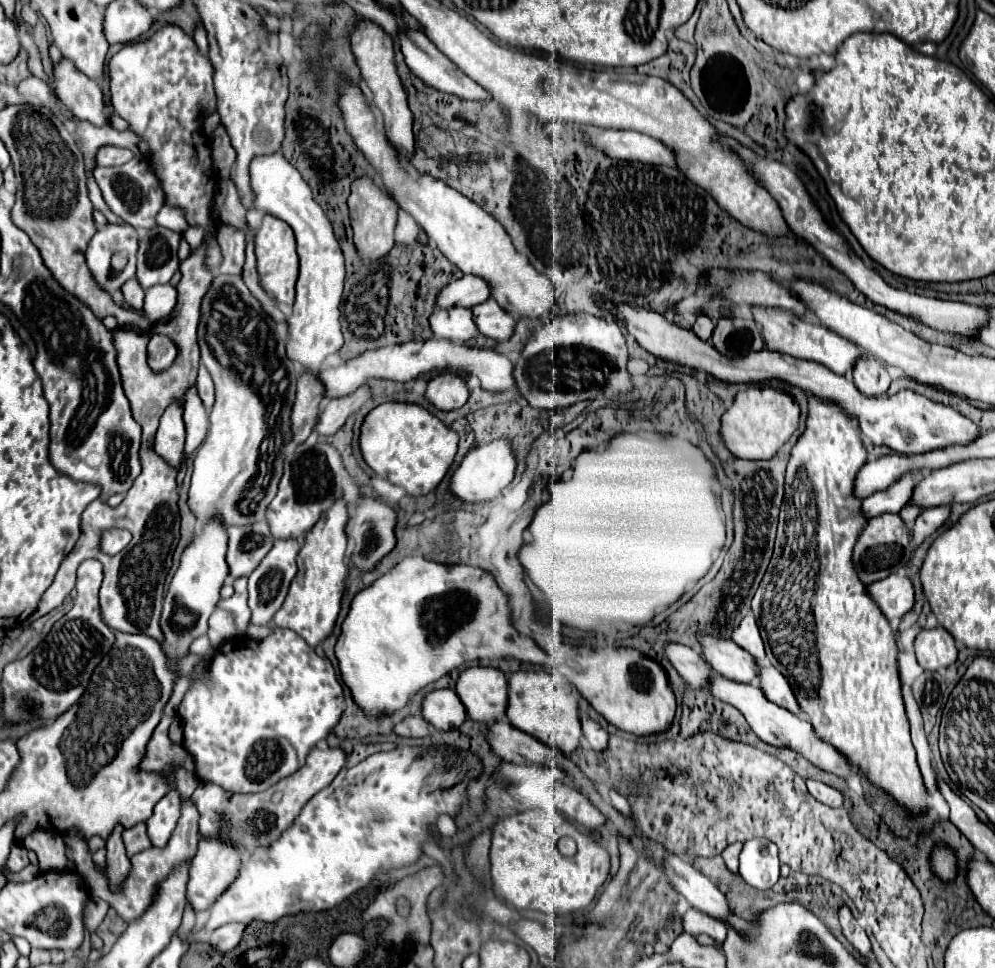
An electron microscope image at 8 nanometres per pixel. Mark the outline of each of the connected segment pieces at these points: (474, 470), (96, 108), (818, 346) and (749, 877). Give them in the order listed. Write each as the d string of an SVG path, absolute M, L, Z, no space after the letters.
M497 439L485 447L475 447L465 455L465 459L461 461L461 465L451 477L449 491L463 503L483 503L495 499L513 481L513 475L515 475L513 451L509 443Z
M67 59L55 65L53 73L57 77L57 97L73 111L75 117L95 127L109 125L109 113L105 113L103 91L97 83L81 75L81 71L77 71Z
M753 307L751 311L753 311L753 319L763 327L763 337L765 337L767 347L773 351L781 351L781 353L787 353L787 355L793 355L799 359L809 359L809 361L821 363L837 375L845 375L847 371L851 371L855 367L857 359L863 357L863 353L853 343L849 343L847 339L829 331L821 323L793 317L793 313L783 311L783 309Z
M749 839L739 855L739 875L755 889L771 889L779 879L777 845L769 839Z

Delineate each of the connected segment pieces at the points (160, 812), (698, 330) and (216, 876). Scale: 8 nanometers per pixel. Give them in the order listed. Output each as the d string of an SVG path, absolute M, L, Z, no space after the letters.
M171 791L155 805L155 811L147 821L147 835L155 835L153 839L155 845L163 847L167 843L169 839L167 835L173 833L179 817L181 817L181 797L177 795L177 791Z
M699 315L699 317L695 319L695 323L693 323L693 331L695 331L695 335L697 335L699 339L709 341L709 339L711 339L711 333L713 333L713 323L711 323L711 319L705 317L705 315Z
M221 839L199 841L199 851L189 865L189 881L187 881L187 901L193 907L193 911L209 909L227 891L227 887L237 879L239 861L241 853L233 845L223 843Z

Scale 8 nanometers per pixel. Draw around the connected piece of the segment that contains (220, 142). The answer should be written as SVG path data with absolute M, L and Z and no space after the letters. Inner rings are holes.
M219 125L213 131L213 141L215 141L215 155L213 155L213 169L219 177L229 177L231 175L231 167L235 163L235 149L231 145L231 139L225 131L223 125Z

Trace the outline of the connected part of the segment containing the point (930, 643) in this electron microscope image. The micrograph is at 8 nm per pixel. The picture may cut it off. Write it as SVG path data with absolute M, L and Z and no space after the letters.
M943 627L923 629L915 639L915 653L925 671L937 671L957 661L955 641Z

